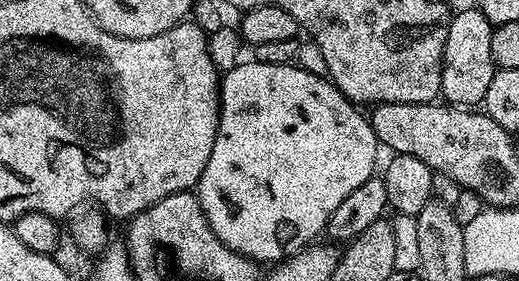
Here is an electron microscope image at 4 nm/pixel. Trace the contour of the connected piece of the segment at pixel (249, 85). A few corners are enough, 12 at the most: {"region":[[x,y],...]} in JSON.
{"region":[[295,63],[223,73],[194,189],[287,260],[373,179],[369,117]]}

